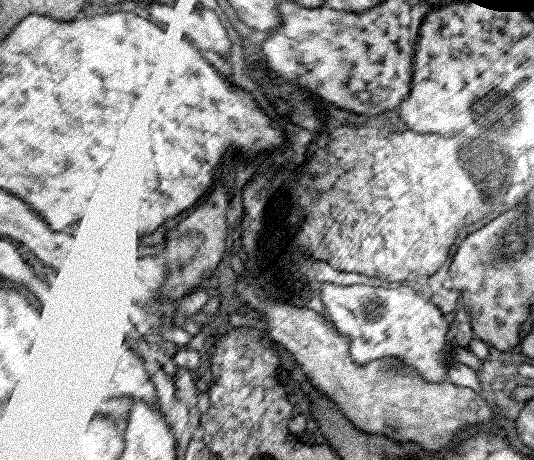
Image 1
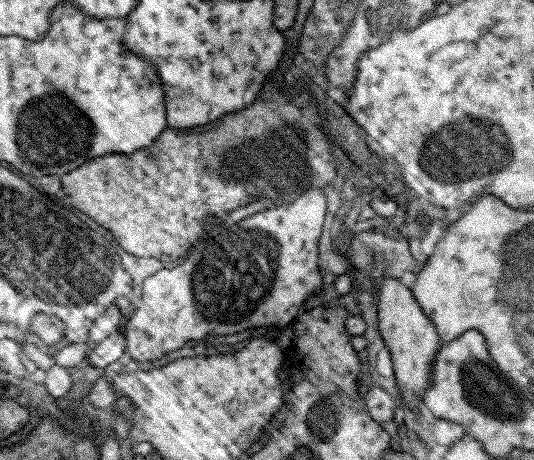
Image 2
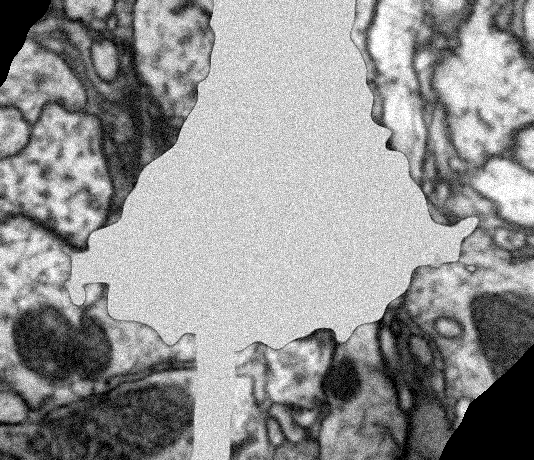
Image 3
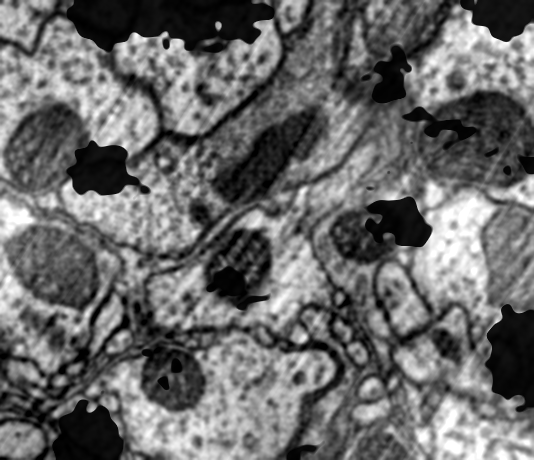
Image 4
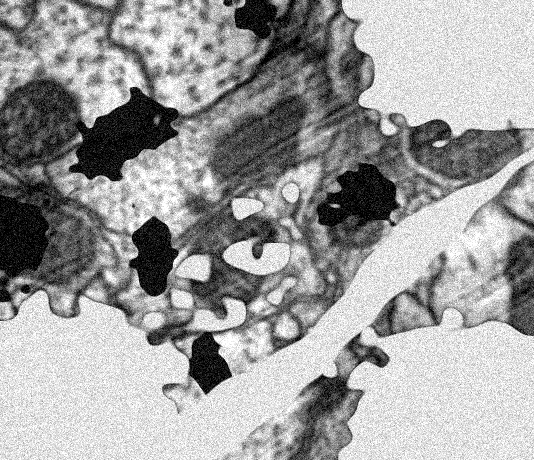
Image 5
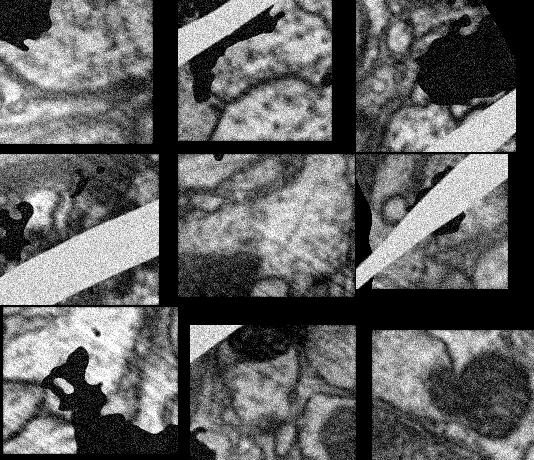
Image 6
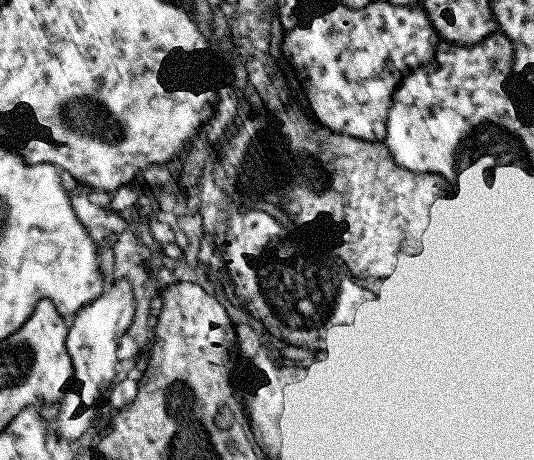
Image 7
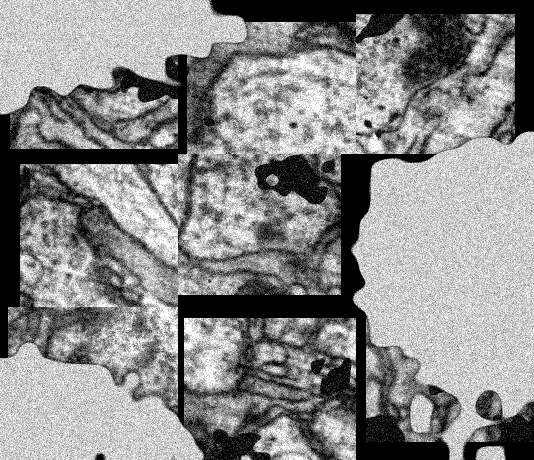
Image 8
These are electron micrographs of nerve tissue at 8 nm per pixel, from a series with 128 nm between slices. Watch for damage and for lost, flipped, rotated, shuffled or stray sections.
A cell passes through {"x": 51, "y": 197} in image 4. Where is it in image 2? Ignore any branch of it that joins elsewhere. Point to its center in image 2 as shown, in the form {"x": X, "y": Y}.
{"x": 51, "y": 184}

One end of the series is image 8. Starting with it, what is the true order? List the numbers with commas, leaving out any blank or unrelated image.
8, 1, 3, 6, 7, 2, 5, 4

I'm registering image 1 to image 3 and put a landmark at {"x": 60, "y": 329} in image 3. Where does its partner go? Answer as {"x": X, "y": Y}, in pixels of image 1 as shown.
{"x": 482, "y": 128}

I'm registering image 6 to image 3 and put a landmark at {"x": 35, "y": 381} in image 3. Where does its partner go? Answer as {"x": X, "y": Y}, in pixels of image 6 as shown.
{"x": 509, "y": 431}

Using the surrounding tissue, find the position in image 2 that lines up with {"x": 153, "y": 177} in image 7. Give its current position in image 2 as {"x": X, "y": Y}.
{"x": 387, "y": 197}

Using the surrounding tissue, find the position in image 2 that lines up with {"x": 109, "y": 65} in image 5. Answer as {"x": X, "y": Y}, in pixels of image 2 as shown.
{"x": 120, "y": 81}

